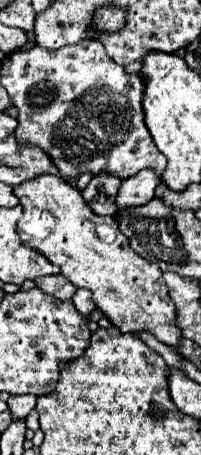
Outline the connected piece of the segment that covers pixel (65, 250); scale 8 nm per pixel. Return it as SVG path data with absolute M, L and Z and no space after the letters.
M41 175L17 187L17 197L25 209L21 241L43 253L51 263L61 267L61 273L75 285L93 293L95 305L103 315L123 333L149 331L157 341L177 351L181 345L181 331L177 327L175 303L163 283L163 273L135 251L121 235L115 217L95 215L81 193L67 181Z

